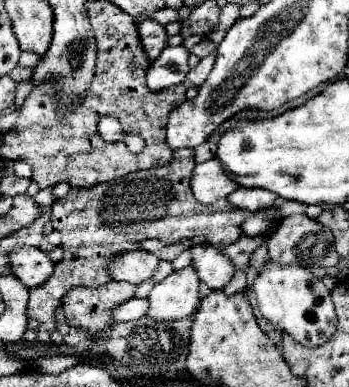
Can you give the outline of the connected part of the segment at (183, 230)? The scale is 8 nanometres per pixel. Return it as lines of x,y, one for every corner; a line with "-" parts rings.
175,158
171,164
161,166
161,168
151,168
151,170
141,170
141,172
133,172
127,174
123,178
111,180
111,182
103,182
99,186
93,188
71,188
71,192
67,194
67,198
57,200
53,204
53,214
51,214
51,224
55,230
61,232
63,240
61,240
61,248
63,248
63,260
55,264
55,270
51,274
51,278
37,288
29,290
29,310
27,314
31,314
31,318
39,320
39,342
51,342
51,332
55,330
55,308
61,306
61,298
67,290
77,288
77,286
87,286
87,288
97,288
107,284
109,272
107,266
111,262
111,258
119,252
119,250
129,250
129,248
137,248
141,246
141,236
143,240
147,238
157,238
165,244
175,244
179,240
185,238
193,238
193,236
205,236
205,240
215,246
215,248
225,248
233,242
237,242
243,236
243,222
251,216
251,212
247,210
239,210
233,208
229,204
227,198
223,198
221,202
215,204
201,204
193,198
189,180
193,174
195,162
189,160
179,160

